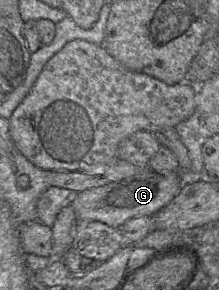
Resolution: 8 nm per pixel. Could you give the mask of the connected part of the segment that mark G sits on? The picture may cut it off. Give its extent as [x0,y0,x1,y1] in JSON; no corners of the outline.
[70,168,183,228]

